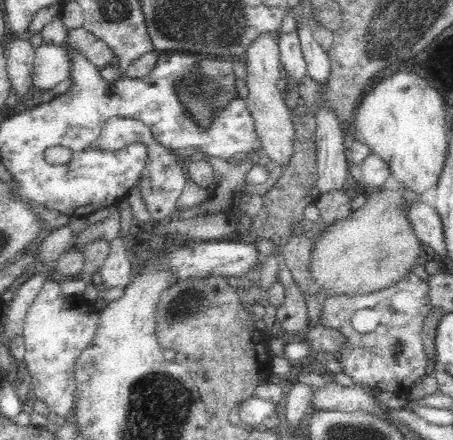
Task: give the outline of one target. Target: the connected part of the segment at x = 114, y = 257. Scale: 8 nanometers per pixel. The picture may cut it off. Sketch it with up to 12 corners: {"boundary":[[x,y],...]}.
{"boundary":[[120,234],[99,270],[108,288],[124,289],[134,270]]}

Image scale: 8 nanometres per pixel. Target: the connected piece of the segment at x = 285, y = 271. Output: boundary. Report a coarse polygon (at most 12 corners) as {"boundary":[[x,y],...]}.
{"boundary":[[284,259],[275,281],[285,299],[275,307],[284,332],[300,339],[310,324],[300,289]]}

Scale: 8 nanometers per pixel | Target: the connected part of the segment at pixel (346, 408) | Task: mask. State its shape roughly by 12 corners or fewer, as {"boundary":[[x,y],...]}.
{"boundary":[[331,381],[314,393],[313,410],[376,414],[373,394]]}

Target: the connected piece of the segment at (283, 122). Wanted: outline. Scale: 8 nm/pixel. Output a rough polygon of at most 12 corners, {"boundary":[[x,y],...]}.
{"boundary":[[279,38],[246,49],[247,107],[267,161],[292,162],[296,141],[280,80]]}

